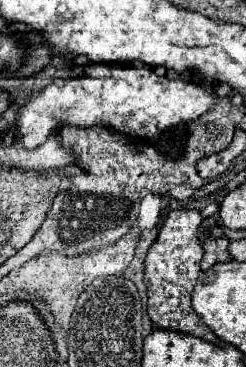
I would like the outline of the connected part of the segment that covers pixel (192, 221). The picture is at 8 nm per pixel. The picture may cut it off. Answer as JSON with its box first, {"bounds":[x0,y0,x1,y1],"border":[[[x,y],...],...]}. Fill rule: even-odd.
{"bounds":[144,209,208,339],"border":[[[174,209],[164,219],[158,239],[150,245],[144,261],[144,283],[148,287],[148,315],[160,329],[172,329],[190,333],[204,339],[208,327],[190,309],[190,295],[200,275],[202,245],[198,241],[200,211],[196,209]]]}

